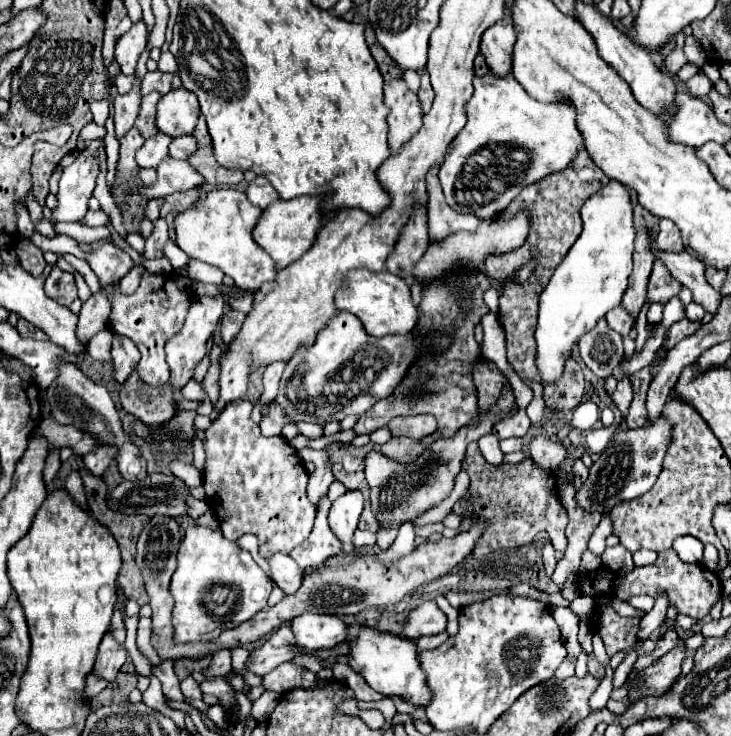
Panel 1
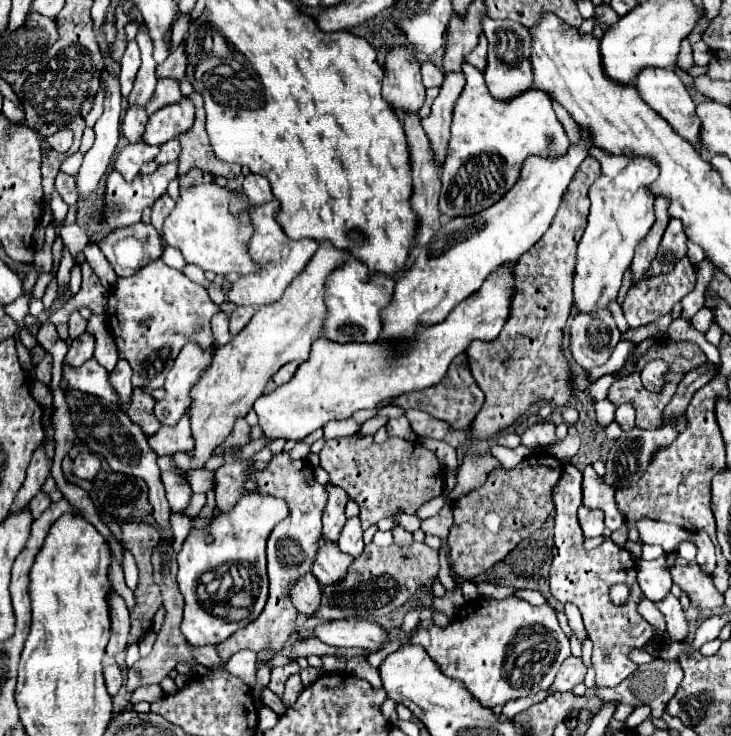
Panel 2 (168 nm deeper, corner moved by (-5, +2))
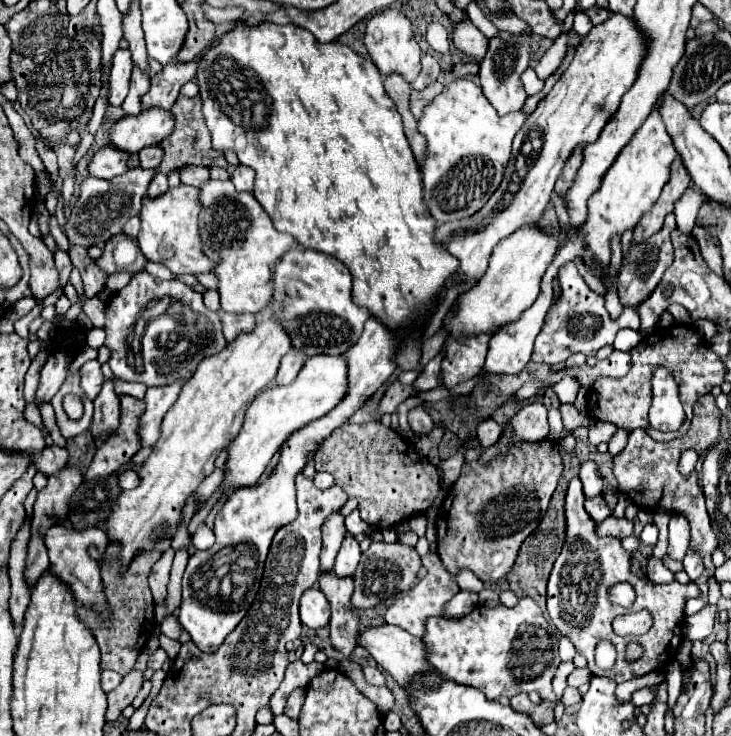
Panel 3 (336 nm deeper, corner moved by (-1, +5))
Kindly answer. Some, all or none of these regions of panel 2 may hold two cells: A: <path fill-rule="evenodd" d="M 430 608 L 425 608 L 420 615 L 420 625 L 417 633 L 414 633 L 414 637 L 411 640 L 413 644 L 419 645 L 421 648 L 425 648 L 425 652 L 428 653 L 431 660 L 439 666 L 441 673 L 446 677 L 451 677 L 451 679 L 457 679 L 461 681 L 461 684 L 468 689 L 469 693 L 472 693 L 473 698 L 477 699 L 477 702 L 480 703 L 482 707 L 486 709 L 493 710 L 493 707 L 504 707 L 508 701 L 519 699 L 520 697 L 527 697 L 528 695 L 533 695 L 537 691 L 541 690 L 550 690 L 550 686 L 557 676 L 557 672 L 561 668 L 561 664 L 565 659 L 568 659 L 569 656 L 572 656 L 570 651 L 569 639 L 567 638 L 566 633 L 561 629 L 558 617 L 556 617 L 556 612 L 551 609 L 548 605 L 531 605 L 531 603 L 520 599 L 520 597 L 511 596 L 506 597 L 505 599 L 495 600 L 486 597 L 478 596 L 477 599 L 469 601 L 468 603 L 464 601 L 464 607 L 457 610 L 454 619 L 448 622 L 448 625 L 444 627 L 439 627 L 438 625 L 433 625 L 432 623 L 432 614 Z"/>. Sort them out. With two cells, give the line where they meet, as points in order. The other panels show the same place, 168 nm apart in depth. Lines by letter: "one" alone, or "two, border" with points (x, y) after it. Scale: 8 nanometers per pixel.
A: one

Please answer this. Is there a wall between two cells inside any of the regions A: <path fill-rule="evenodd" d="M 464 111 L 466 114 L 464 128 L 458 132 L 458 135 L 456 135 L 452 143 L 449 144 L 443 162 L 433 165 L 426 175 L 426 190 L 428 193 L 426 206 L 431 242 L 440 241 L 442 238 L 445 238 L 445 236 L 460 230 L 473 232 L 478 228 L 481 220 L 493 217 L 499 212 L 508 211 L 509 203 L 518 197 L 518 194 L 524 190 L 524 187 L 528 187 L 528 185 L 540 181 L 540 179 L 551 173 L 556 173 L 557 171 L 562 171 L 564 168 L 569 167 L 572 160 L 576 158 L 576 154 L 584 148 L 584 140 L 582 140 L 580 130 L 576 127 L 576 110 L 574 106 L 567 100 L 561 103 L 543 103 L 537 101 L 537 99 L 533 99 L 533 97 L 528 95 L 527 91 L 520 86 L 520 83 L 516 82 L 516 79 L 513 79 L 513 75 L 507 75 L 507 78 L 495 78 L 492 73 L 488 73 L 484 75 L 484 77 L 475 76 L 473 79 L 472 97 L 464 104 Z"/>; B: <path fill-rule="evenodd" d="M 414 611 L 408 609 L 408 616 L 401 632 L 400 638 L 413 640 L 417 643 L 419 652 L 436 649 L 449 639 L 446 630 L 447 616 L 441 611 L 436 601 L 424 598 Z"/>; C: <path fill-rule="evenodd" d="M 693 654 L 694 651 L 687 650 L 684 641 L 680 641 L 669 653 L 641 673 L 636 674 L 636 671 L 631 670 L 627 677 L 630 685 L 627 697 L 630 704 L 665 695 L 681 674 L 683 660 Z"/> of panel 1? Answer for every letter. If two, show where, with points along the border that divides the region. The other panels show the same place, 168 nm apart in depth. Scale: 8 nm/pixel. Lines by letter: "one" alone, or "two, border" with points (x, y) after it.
A: two, border (443, 162), (438, 171), (438, 179), (445, 202), (458, 213), (472, 214), (481, 219)
B: two, border (444, 631), (420, 636), (415, 641)
C: one

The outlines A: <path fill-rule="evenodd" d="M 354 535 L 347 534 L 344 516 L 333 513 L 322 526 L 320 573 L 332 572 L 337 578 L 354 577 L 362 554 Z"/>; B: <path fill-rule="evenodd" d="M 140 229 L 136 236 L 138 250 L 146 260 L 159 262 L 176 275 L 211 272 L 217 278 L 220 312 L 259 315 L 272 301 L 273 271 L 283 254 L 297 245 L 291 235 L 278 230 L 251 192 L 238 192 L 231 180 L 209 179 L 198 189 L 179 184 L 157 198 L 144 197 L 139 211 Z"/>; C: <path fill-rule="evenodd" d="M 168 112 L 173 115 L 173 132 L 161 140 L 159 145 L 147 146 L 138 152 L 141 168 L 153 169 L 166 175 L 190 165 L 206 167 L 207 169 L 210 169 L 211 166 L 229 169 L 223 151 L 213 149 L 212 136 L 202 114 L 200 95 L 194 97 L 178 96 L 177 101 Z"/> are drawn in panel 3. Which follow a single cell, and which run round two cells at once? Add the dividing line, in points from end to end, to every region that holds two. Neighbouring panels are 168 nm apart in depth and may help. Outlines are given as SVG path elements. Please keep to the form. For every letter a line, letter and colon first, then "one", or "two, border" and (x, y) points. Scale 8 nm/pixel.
A: two, border (346, 533), (336, 553), (332, 571)
B: two, border (198, 189), (197, 198), (201, 206), (199, 212), (201, 249), (215, 263), (210, 271)
C: two, border (157, 145), (162, 149), (163, 153), (156, 169)

